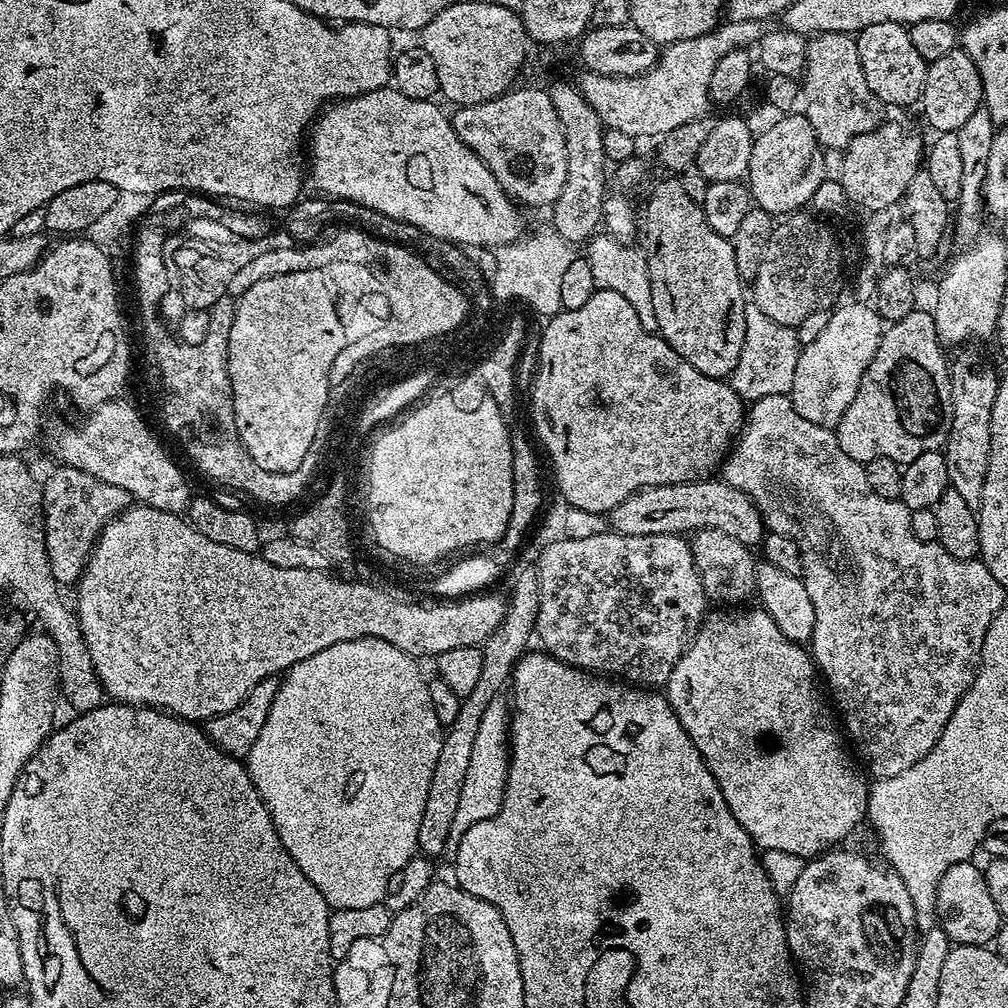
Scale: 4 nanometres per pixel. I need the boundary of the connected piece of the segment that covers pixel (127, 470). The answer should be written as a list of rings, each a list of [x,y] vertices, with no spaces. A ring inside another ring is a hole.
[[[124,398],[108,400],[85,416],[84,424],[60,424],[52,432],[52,452],[61,465],[94,474],[94,478],[110,482],[110,486],[122,486],[133,501],[145,508],[187,513],[194,489],[134,405],[127,404]]]

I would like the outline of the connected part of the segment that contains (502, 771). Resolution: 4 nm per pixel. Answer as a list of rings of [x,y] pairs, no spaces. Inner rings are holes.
[[[497,698],[490,702],[490,706],[486,706],[486,714],[482,714],[482,726],[478,726],[478,738],[474,738],[474,754],[470,754],[466,782],[462,785],[462,799],[458,802],[458,810],[454,813],[454,826],[448,839],[446,852],[449,857],[455,858],[458,854],[462,834],[466,834],[470,826],[494,818],[494,814],[498,814],[504,797],[509,759],[510,704],[507,699]]]

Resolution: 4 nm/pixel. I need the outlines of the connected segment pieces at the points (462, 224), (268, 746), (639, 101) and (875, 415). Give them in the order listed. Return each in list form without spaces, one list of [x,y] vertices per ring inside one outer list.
[[[385,86],[351,96],[349,100],[329,103],[310,129],[311,183],[313,180],[320,191],[317,193],[325,197],[386,214],[386,218],[414,226],[417,233],[424,235],[425,232],[436,240],[449,240],[447,243],[452,246],[497,250],[504,244],[513,243],[522,236],[521,209],[498,186],[486,162],[454,134],[449,113],[444,113],[436,102],[432,98],[411,100],[395,86]]]
[[[372,636],[354,638],[346,642],[338,642],[336,647],[318,650],[318,654],[310,654],[302,662],[288,669],[281,679],[280,689],[270,706],[270,714],[266,718],[266,726],[262,726],[262,734],[250,746],[246,757],[246,767],[264,805],[270,810],[270,818],[274,822],[274,830],[278,830],[278,838],[282,846],[294,858],[298,870],[318,886],[318,894],[326,898],[329,909],[345,908],[358,910],[361,906],[374,906],[383,901],[388,893],[388,879],[406,862],[417,855],[416,839],[418,838],[418,822],[422,822],[422,810],[426,806],[426,790],[430,790],[430,774],[434,774],[434,762],[438,762],[438,750],[442,750],[445,729],[440,726],[434,714],[433,703],[427,689],[428,680],[422,673],[416,672],[417,657],[392,648],[390,642],[375,640]]]
[[[713,30],[705,36],[667,45],[657,55],[654,67],[641,76],[603,76],[581,71],[580,93],[598,114],[605,129],[637,138],[663,137],[664,133],[674,130],[674,126],[682,126],[682,122],[709,115],[710,74],[714,74],[714,66],[726,50],[725,45],[720,45],[718,33]]]
[[[931,311],[911,312],[885,327],[854,402],[836,423],[834,431],[842,454],[862,465],[874,458],[890,458],[903,466],[922,454],[943,449],[952,421],[950,360],[943,351]]]

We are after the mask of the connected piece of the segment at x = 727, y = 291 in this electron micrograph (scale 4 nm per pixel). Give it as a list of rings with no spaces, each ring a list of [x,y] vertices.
[[[668,179],[672,180],[660,180],[653,186],[652,193],[649,194],[648,201],[644,204],[644,220],[642,216],[642,236],[644,232],[642,251],[646,258],[648,273],[650,274],[650,298],[654,298],[654,318],[658,318],[656,332],[679,356],[686,358],[686,362],[690,362],[690,366],[694,366],[694,370],[698,370],[715,380],[724,380],[731,377],[734,366],[738,366],[738,358],[742,354],[742,342],[746,338],[746,314],[744,313],[746,307],[746,284],[738,274],[738,265],[734,262],[734,250],[732,249],[731,239],[722,234],[714,234],[714,230],[710,230],[710,222],[706,222],[706,214],[703,207],[694,203],[687,196],[686,190],[682,190],[679,179]]]

